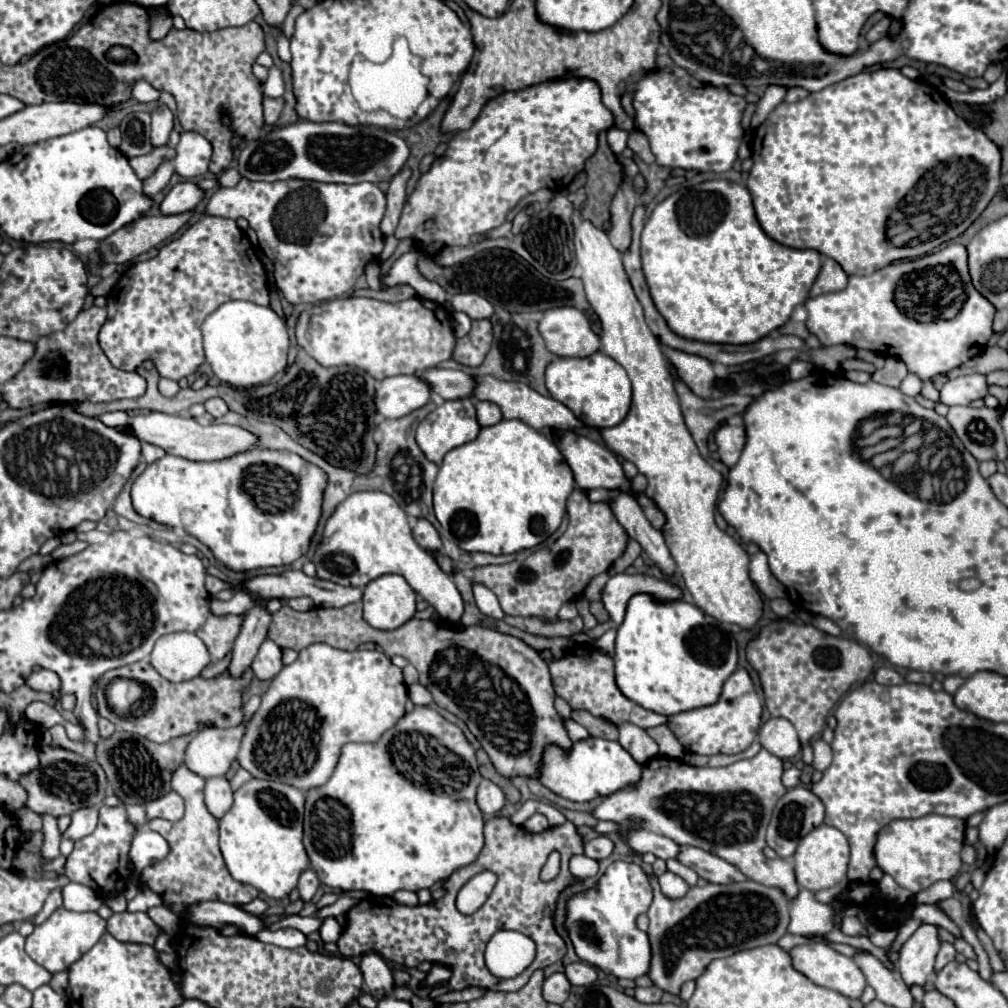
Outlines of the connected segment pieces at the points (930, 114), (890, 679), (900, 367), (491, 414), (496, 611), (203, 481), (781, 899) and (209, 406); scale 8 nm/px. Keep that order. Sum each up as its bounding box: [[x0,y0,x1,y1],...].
[[748,69,1000,275],[874,667,906,685],[872,357,904,387],[476,401,502,427],[474,585,504,619],[132,447,328,571],[648,877,790,995],[204,399,230,417]]

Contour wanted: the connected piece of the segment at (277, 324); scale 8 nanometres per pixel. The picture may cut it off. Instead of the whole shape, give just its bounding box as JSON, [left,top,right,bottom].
[204,301,290,389]

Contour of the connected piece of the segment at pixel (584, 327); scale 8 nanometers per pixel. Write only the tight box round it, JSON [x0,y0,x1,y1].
[538,307,600,357]

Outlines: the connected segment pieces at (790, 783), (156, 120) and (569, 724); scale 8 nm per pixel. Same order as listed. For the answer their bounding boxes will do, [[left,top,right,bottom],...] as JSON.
[[782,767,800,789],[152,105,174,145],[564,719,588,741]]

